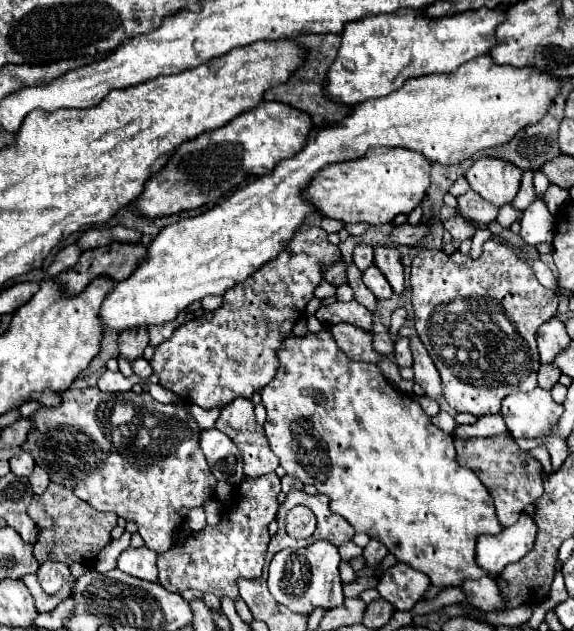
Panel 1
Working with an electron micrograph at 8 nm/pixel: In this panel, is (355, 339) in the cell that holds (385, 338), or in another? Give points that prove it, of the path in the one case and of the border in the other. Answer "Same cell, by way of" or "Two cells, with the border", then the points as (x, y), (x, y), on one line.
Two cells, with the border (374, 334), (373, 348), (377, 350), (378, 353), (387, 355)

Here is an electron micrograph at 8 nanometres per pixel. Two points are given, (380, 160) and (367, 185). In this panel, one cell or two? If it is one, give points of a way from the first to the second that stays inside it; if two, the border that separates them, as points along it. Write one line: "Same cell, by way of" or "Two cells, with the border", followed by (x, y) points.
Same cell, by way of (379, 175)

